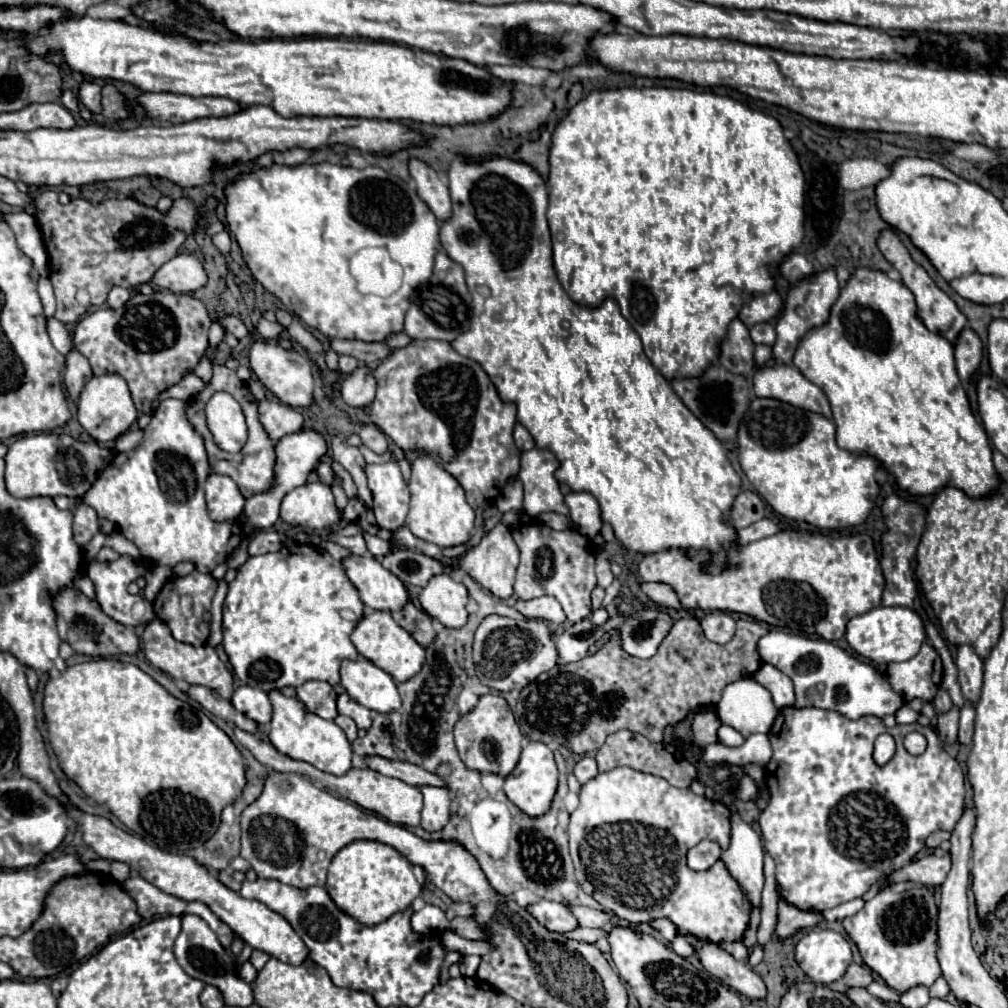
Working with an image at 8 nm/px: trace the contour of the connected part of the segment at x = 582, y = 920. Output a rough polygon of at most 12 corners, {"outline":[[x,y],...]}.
{"outline":[[570,907],[582,927],[604,927],[610,913]]}

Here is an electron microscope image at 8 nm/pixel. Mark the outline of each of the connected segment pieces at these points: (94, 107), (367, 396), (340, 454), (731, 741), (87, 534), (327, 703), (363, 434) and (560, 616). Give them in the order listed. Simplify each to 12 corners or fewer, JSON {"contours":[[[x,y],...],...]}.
{"contours":[[[80,83],[78,99],[92,113],[102,111],[100,85]],[[360,367],[342,385],[342,399],[368,409],[376,381],[370,367]],[[334,437],[332,457],[352,475],[358,499],[370,509],[372,493],[358,447]],[[720,725],[718,741],[726,747],[740,747],[744,737],[730,729]],[[86,503],[74,511],[74,541],[82,547],[98,531],[98,515]],[[308,681],[296,697],[308,711],[334,719],[336,693],[324,681]],[[372,423],[362,425],[358,435],[366,447],[382,455],[388,437]],[[554,597],[516,601],[514,607],[528,619],[556,625],[566,619]]]}

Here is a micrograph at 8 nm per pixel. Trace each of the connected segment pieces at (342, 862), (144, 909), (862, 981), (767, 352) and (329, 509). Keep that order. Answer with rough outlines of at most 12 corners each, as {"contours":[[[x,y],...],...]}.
{"contours":[[[354,841],[330,863],[326,891],[378,925],[422,893],[410,861]],[[144,877],[122,883],[144,919],[196,913],[212,927],[200,901],[164,893]],[[850,963],[842,975],[846,987],[868,987],[872,973],[866,965]],[[756,345],[754,359],[764,367],[772,359],[772,347]],[[318,481],[286,493],[280,519],[326,531],[340,511],[330,487]]]}

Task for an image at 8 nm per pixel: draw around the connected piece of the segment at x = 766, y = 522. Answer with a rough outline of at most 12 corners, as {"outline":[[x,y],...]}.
{"outline":[[772,519],[738,529],[738,543],[770,537],[780,531]]}

